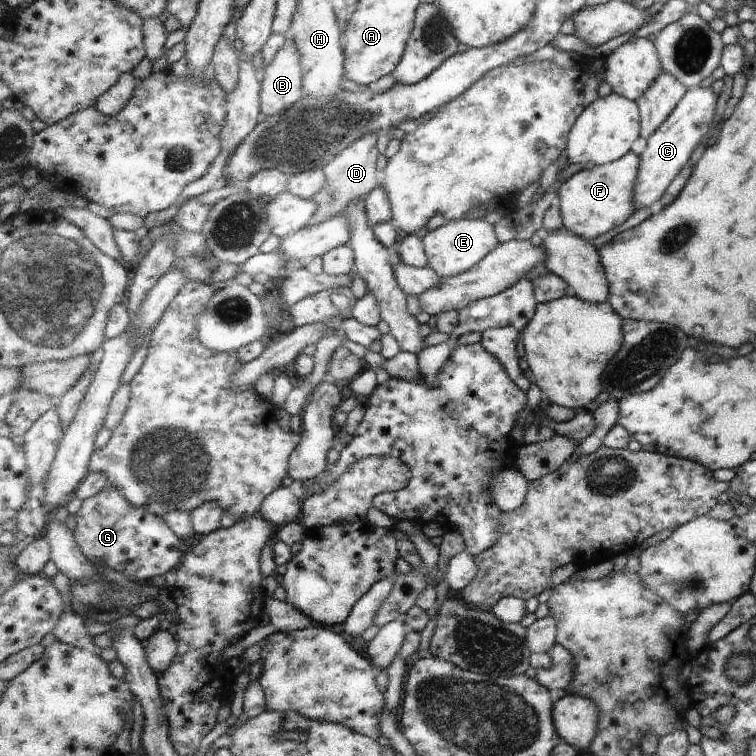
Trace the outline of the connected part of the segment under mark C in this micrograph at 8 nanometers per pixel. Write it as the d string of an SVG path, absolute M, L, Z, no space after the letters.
M694 87L689 89L686 97L675 108L674 113L651 135L645 151L640 154L642 164L639 166L638 185L635 188L635 208L647 208L655 202L660 202L671 183L682 172L683 167L690 162L693 150L699 146L701 138L707 134L713 114L715 114L717 96L711 92L711 87Z

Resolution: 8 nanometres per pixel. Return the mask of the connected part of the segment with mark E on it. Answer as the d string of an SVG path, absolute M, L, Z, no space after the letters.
M490 218L451 220L427 232L422 239L428 256L428 265L443 278L459 276L470 271L500 245L498 233L495 232Z

